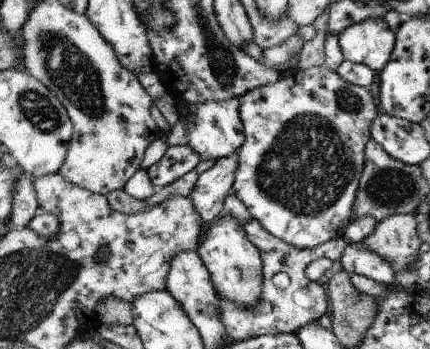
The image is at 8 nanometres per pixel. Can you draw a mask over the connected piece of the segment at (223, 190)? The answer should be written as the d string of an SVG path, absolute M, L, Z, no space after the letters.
M234 153L218 159L212 168L197 178L196 186L189 197L207 224L222 216L225 200L233 190L239 168L239 154Z

